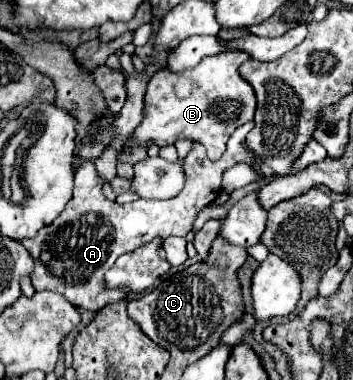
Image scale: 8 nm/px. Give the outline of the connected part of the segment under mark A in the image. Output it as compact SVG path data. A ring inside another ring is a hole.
M247 122L243 126L239 126L229 142L227 142L227 150L225 154L219 158L219 160L209 160L207 154L203 152L203 146L201 144L193 144L191 152L183 158L183 172L185 172L185 186L183 190L175 196L175 198L169 198L169 200L135 200L135 202L129 202L129 204L117 204L117 202L109 202L103 192L101 192L101 186L103 186L103 180L99 180L99 172L95 170L95 164L93 162L85 162L77 172L75 172L75 188L73 188L73 198L67 202L65 210L47 226L43 226L33 238L27 238L23 240L21 244L29 250L31 258L35 260L35 266L33 266L33 272L31 272L31 284L35 290L53 290L53 292L59 292L63 294L71 304L75 304L77 308L83 308L83 310L101 310L103 306L107 304L115 304L117 300L101 300L101 284L103 284L103 276L105 272L115 264L115 260L123 254L123 252L133 252L137 250L139 246L143 244L149 244L155 236L185 236L199 210L205 208L207 204L211 204L219 192L221 192L221 176L227 168L239 164L239 162L251 162L253 156L251 152L247 152L243 148L243 140L245 136L249 134L249 130L253 128L253 122Z

